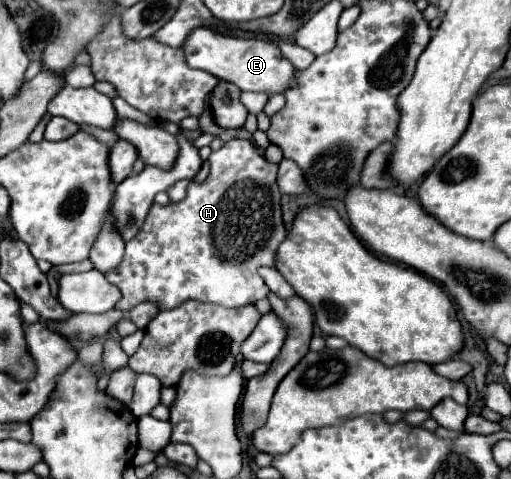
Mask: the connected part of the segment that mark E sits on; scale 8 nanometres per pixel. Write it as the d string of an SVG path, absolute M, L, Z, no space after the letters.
M196 29L188 35L182 49L192 69L208 71L222 81L234 83L242 91L254 91L254 93L260 91L272 97L296 87L294 65L280 53L280 49L274 43L265 38L230 37L230 35L214 33L210 29Z

